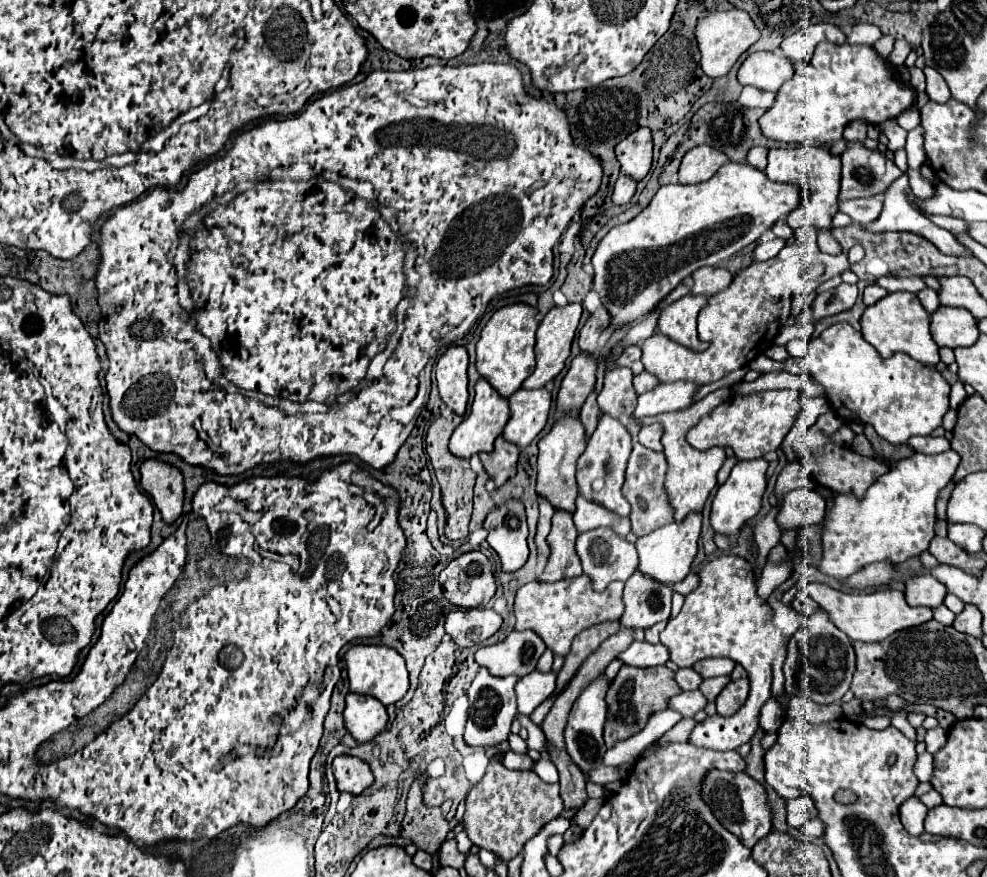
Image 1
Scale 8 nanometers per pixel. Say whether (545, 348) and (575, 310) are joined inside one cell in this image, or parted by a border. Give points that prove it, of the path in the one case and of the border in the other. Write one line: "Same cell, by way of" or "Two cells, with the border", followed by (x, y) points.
Same cell, by way of (549, 349)

